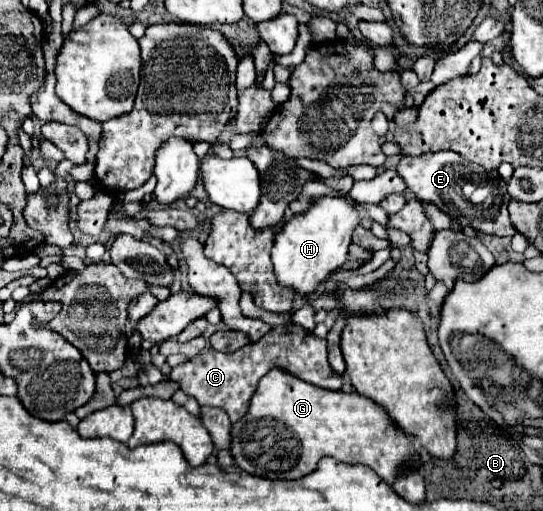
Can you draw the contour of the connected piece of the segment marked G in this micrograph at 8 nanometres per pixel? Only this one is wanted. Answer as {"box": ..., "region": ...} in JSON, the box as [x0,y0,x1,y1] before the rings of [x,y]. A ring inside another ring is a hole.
{"box":[230,368,420,482],"region":[[[278,368],[270,370],[258,382],[258,390],[254,392],[254,398],[250,398],[246,416],[232,424],[230,454],[236,466],[240,466],[244,472],[270,480],[302,478],[316,468],[322,456],[332,456],[338,462],[346,462],[346,464],[366,464],[386,482],[392,482],[396,478],[398,468],[402,466],[408,464],[420,466],[420,460],[410,444],[410,438],[396,430],[388,414],[382,408],[378,408],[378,404],[374,404],[368,398],[362,398],[356,392],[344,394],[344,392],[332,392],[318,386],[310,386],[310,382],[302,382],[300,378],[294,378],[292,374],[286,374],[286,370],[278,370]]]}

